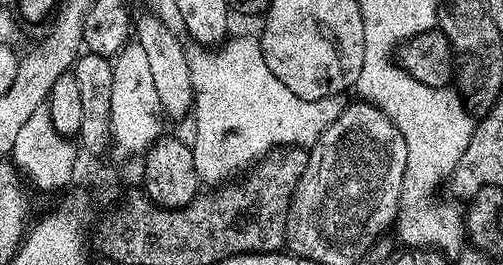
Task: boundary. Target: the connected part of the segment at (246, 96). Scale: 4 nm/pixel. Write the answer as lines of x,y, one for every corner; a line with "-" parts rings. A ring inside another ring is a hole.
246,35
240,36
239,39
230,37
217,49
207,49
202,45
193,49
186,52
194,90
192,115
193,119
195,118
195,135
194,139
192,138
192,146
196,173
203,184
222,185
233,180
238,170
241,172
249,168
275,147
309,149
317,143
324,129
328,129
328,125
334,120
335,97
324,97
320,101
304,101
304,97
296,97
296,93
292,93
292,89
288,89
284,81
279,81
272,69
268,69
268,61
264,61
262,45
257,38
249,39

